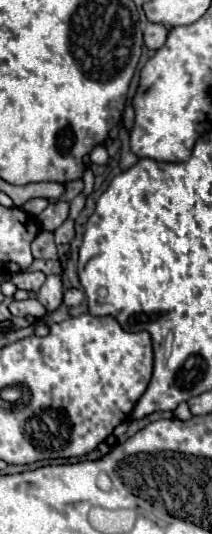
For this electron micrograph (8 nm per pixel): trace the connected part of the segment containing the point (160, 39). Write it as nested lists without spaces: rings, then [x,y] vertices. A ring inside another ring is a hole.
[[[148,23],[144,29],[144,43],[150,49],[160,49],[168,39],[168,29],[162,23]]]

